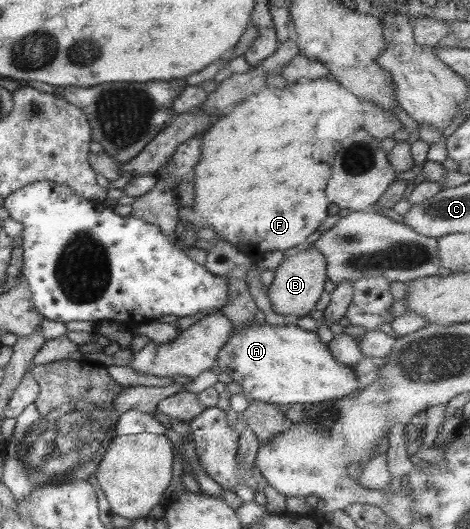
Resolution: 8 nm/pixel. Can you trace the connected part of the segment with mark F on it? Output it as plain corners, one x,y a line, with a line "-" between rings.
331,77
301,78
283,89
264,85
236,104
228,114
219,117
203,133
199,149
201,161
195,164
189,176
193,179
196,195
195,216
205,221
215,236
247,257
256,258
266,251
283,252
304,243
307,235
315,233
319,221
327,217
329,203
325,201
323,189
331,175
329,159
337,151
333,147
362,126
361,103

